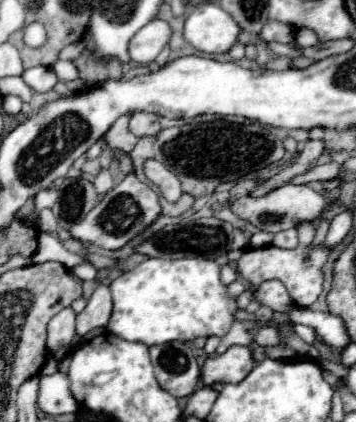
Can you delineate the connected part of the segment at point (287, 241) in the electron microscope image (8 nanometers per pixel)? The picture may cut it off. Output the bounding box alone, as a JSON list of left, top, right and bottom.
[273,228,299,248]

